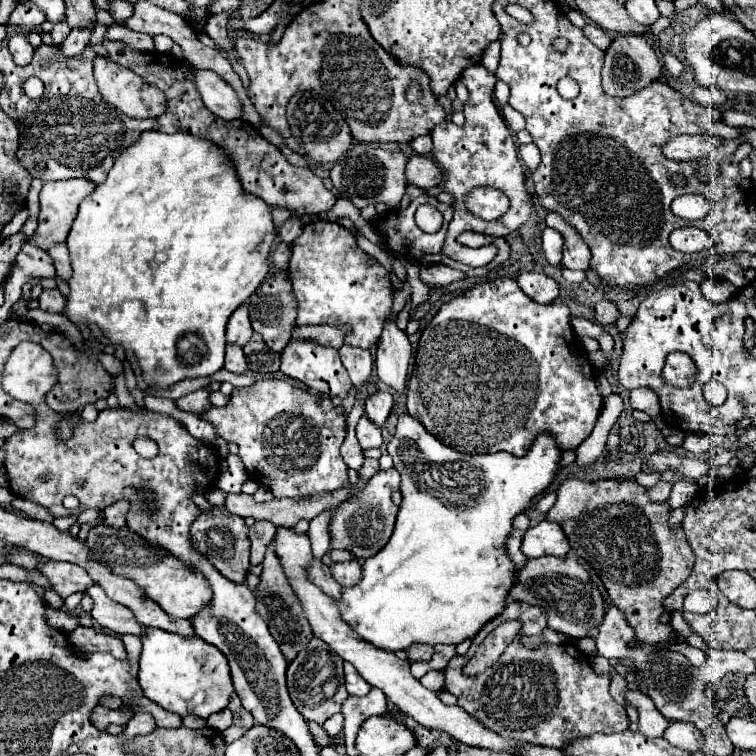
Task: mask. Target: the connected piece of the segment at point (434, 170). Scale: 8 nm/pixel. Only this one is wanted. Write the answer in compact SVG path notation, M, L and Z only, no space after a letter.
M412 156L406 164L406 184L430 190L442 184L442 172L430 156Z

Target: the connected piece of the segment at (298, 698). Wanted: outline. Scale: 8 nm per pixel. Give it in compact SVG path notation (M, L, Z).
M312 638L298 654L296 660L288 664L288 692L296 706L296 710L308 722L324 724L332 714L340 712L342 702L348 698L348 690L344 688L344 674L342 674L342 658L328 648L320 638Z

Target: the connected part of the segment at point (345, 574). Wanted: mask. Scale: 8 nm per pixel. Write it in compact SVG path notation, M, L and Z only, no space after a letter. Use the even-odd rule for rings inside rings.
M350 560L350 562L334 562L330 566L330 572L334 576L334 580L340 586L354 586L360 580L360 570L362 566L358 564L358 560Z

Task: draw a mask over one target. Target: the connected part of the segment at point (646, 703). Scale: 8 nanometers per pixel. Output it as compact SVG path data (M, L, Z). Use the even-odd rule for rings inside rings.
M628 690L626 692L626 698L638 708L638 714L640 714L640 732L644 736L662 736L664 730L668 728L668 720L658 712L658 708L652 704L652 700L648 700L648 696L644 696L642 692L636 692L636 690Z

